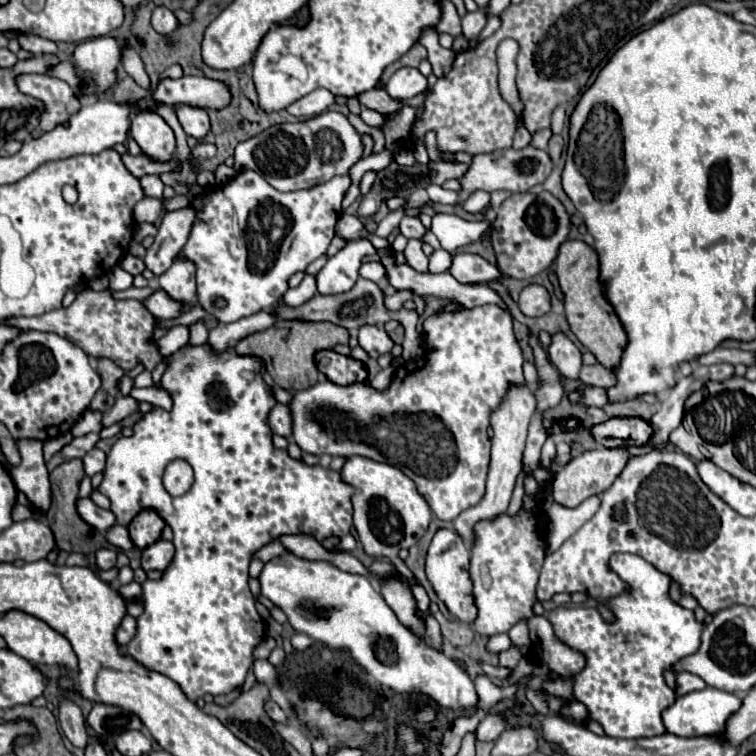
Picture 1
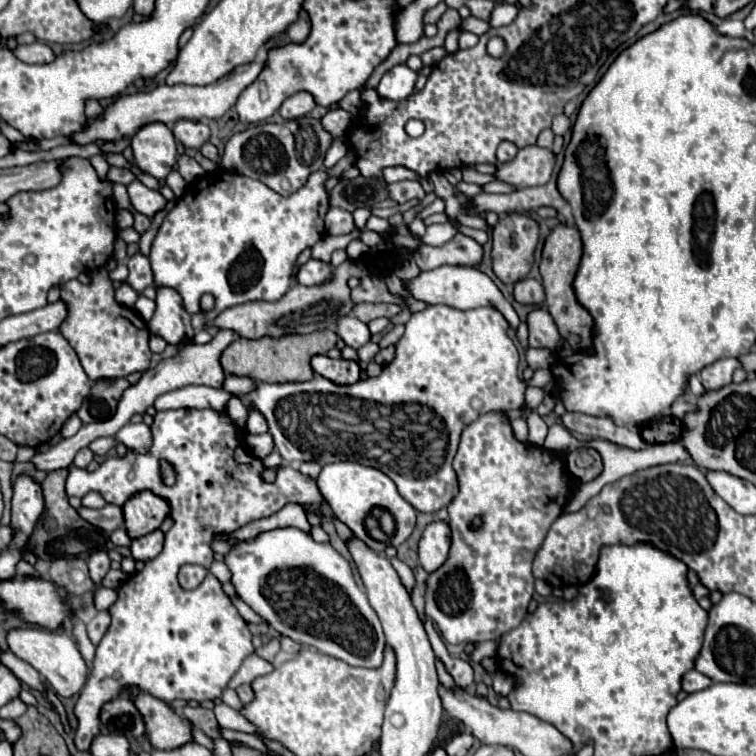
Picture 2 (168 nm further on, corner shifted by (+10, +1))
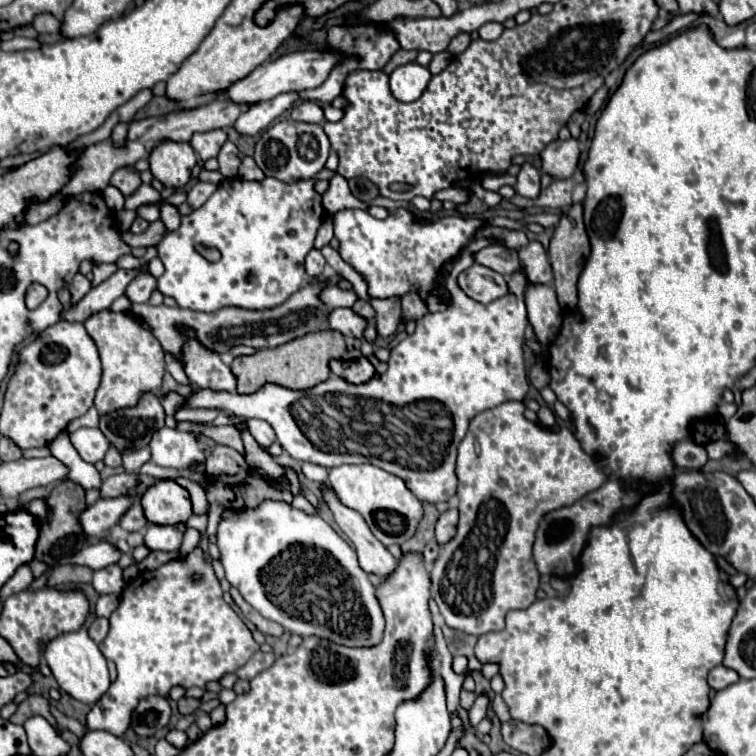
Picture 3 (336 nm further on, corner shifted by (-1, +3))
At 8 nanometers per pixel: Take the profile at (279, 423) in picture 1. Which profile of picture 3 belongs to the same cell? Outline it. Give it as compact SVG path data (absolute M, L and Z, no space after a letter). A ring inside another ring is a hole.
M244 419L248 423L248 429L250 429L250 435L258 441L258 445L262 447L268 447L270 443L276 441L276 435L274 435L274 429L268 421L260 421L260 419Z

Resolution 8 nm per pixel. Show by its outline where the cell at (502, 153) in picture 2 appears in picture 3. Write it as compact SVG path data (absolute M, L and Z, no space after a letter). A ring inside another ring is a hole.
M526 161L516 177L516 189L520 195L524 197L536 197L540 193L540 171L530 163Z

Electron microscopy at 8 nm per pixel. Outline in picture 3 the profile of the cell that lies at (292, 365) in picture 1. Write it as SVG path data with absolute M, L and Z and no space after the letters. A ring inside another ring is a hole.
M328 329L320 333L308 333L276 349L260 349L254 355L236 357L230 369L238 381L238 393L254 393L264 383L278 383L288 389L310 389L312 385L318 385L320 381L328 379L330 375L328 361L334 357L342 357L344 353L346 353L344 335Z

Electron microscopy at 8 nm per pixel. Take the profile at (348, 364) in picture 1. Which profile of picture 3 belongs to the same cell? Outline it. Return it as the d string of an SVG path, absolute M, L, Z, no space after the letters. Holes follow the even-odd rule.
M358 357L358 359L352 359L352 361L332 359L330 361L330 371L334 375L346 379L348 383L366 383L376 373L372 363L366 357Z

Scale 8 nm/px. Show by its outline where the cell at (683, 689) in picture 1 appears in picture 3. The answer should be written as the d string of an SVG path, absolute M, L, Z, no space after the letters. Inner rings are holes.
M718 665L718 667L714 667L714 669L708 673L708 685L710 685L710 689L714 689L714 691L724 689L724 687L736 683L738 679L740 679L738 673L736 673L734 669L726 669L724 665Z

